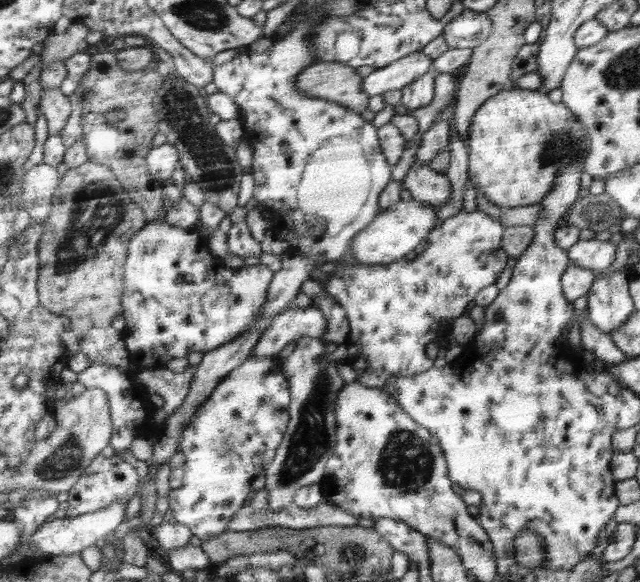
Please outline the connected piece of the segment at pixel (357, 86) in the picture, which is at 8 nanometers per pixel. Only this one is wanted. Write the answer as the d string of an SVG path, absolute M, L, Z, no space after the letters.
M316 61L298 75L297 87L301 93L346 106L357 115L369 108L371 98L363 91L363 78L350 65Z

